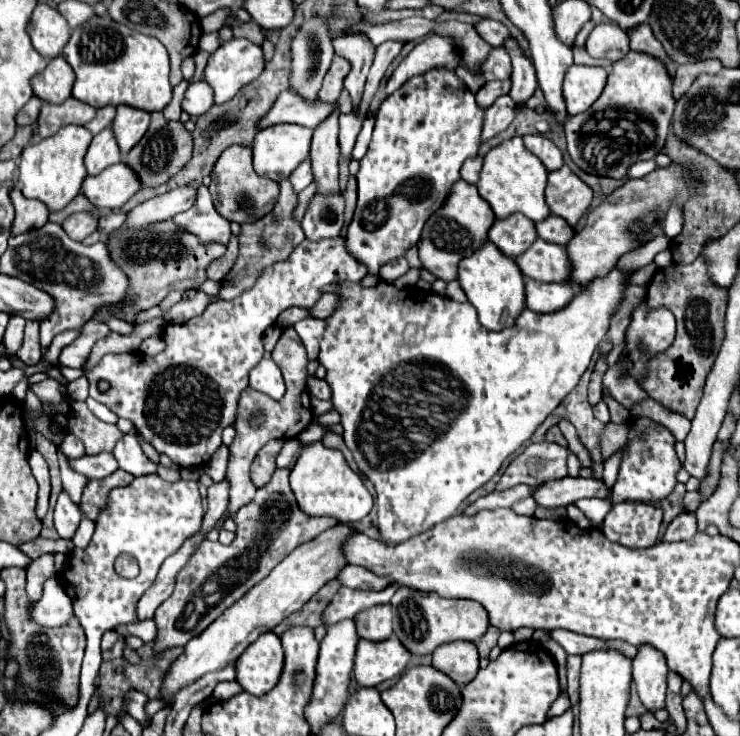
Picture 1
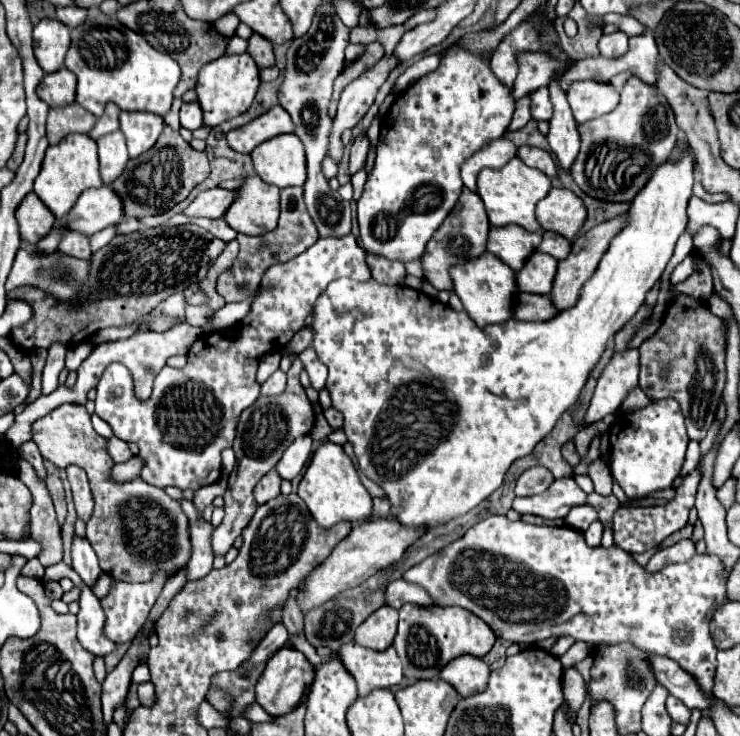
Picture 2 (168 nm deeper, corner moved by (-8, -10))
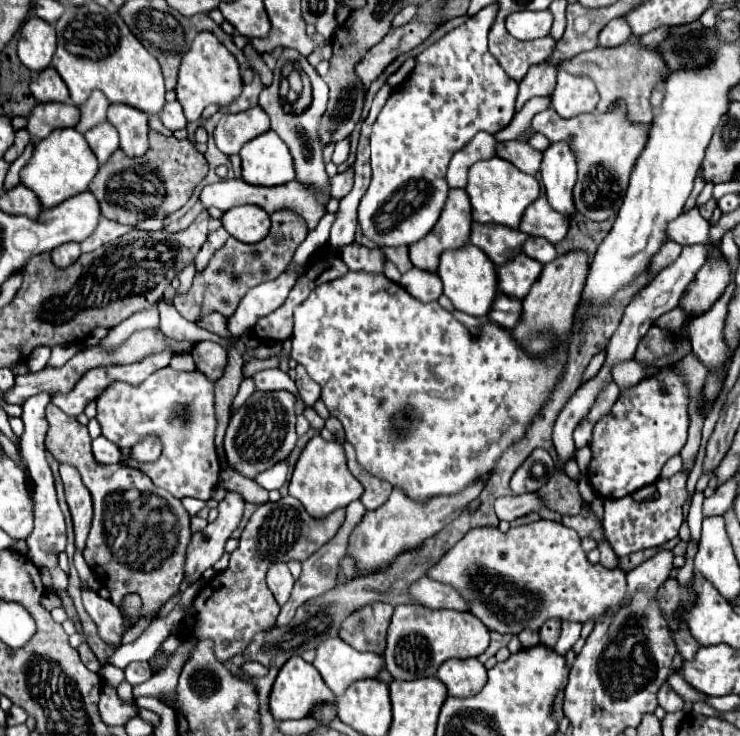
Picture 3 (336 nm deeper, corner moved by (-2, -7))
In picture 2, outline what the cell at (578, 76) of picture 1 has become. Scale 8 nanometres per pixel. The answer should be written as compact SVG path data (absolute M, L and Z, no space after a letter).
M574 81L566 97L576 123L584 123L594 117L606 115L618 103L618 93L614 91L614 87L596 81Z

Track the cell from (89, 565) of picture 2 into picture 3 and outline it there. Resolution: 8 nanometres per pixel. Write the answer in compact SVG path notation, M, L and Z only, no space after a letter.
M82 586L82 604L86 612L92 616L92 620L98 626L98 632L102 640L110 646L120 646L122 638L122 616L118 606L110 604L110 600L104 600L98 592L90 590L90 586Z

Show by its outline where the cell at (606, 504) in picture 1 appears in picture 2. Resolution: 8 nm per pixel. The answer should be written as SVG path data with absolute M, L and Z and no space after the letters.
M588 505L574 507L574 509L564 517L566 525L570 525L570 527L574 527L574 529L580 529L580 531L586 531L588 525L590 525L592 521L596 521L596 519L598 519L596 511L594 511L592 507L588 507Z

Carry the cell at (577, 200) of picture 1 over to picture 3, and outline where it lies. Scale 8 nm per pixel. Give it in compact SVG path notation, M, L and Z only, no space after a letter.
M540 196L526 208L520 230L530 236L544 236L552 244L558 244L566 236L568 226L570 220L564 214L556 212L546 196Z

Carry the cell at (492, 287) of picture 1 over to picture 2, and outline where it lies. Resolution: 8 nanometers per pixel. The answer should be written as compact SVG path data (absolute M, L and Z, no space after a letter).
M486 251L476 259L454 265L450 269L450 277L454 281L452 291L462 301L466 313L480 327L486 327L490 323L504 323L512 317L512 305L514 305L514 295L516 295L514 271L510 267L506 267L506 263L500 263L500 259L496 259L496 255L488 255L488 251Z

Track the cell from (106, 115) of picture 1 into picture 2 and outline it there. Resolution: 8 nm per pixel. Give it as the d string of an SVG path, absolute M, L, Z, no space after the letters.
M106 103L106 109L104 109L104 115L98 117L96 125L92 127L92 131L88 133L92 139L98 139L100 135L106 135L106 133L112 133L118 129L118 115L120 115L120 107L116 107L114 103Z

